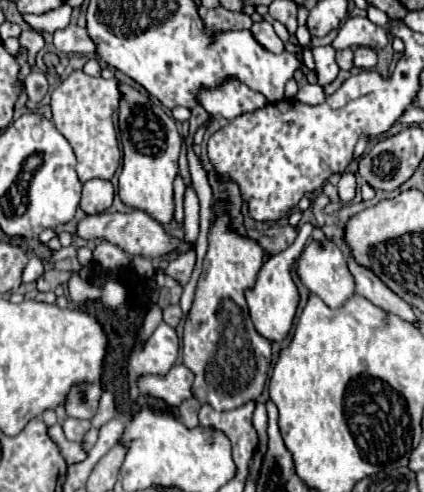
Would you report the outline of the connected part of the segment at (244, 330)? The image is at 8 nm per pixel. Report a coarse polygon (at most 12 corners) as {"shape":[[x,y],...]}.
{"shape":[[212,203],[208,251],[186,317],[192,397],[254,401],[272,361],[244,299],[258,241]]}

